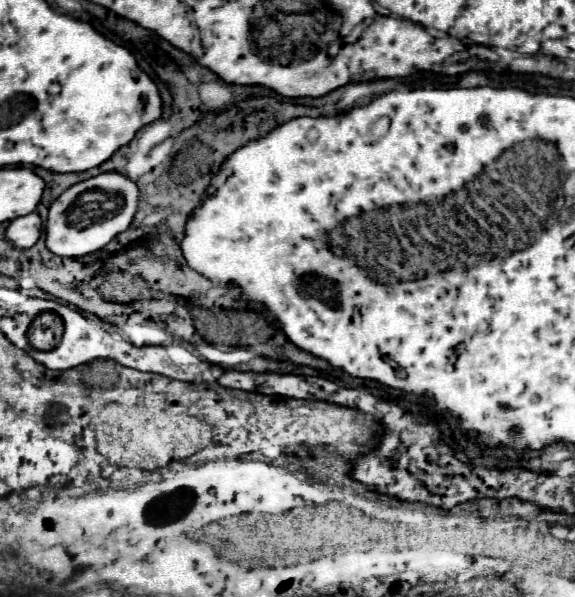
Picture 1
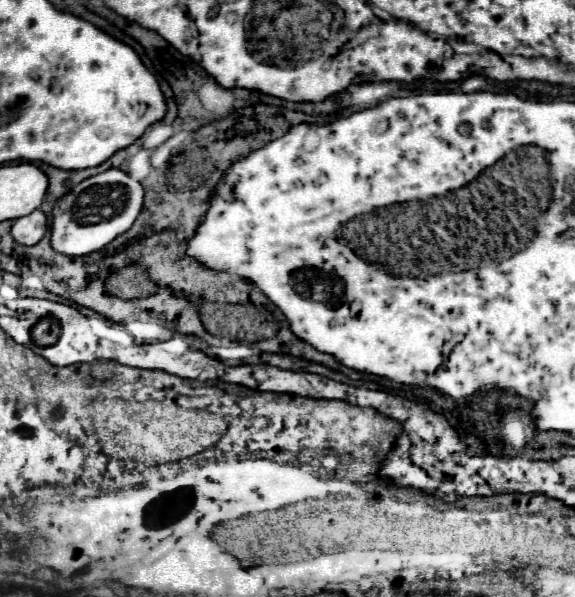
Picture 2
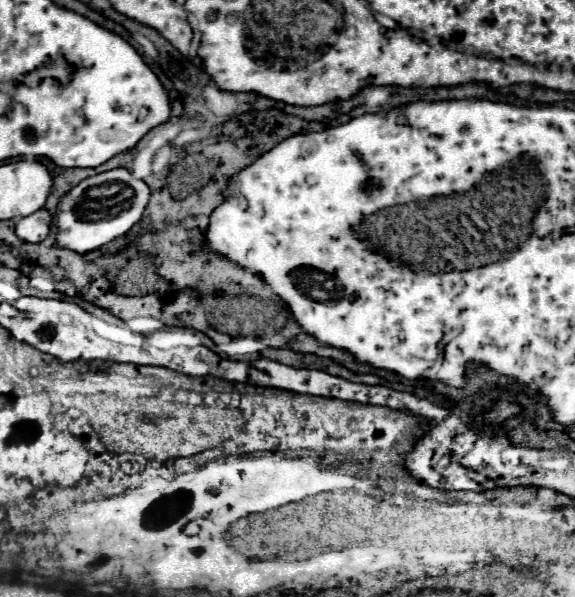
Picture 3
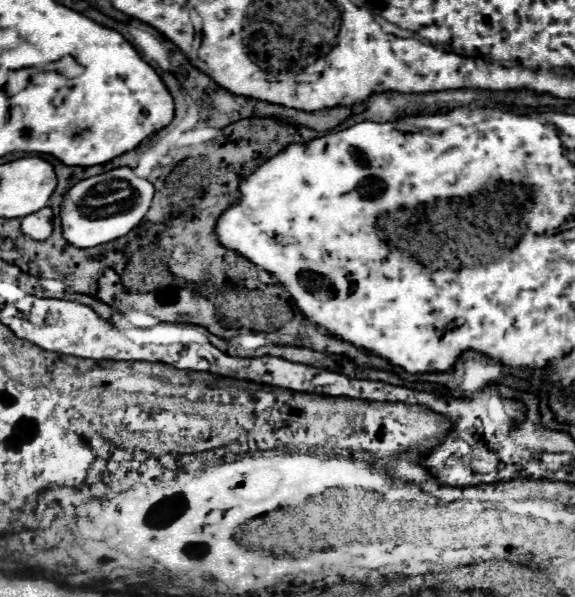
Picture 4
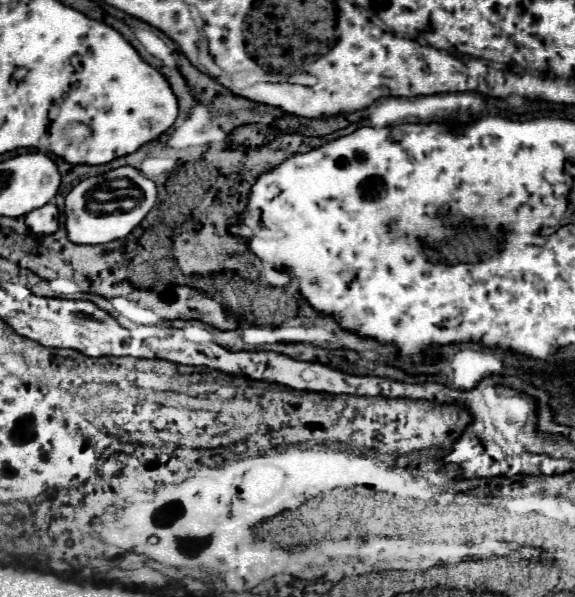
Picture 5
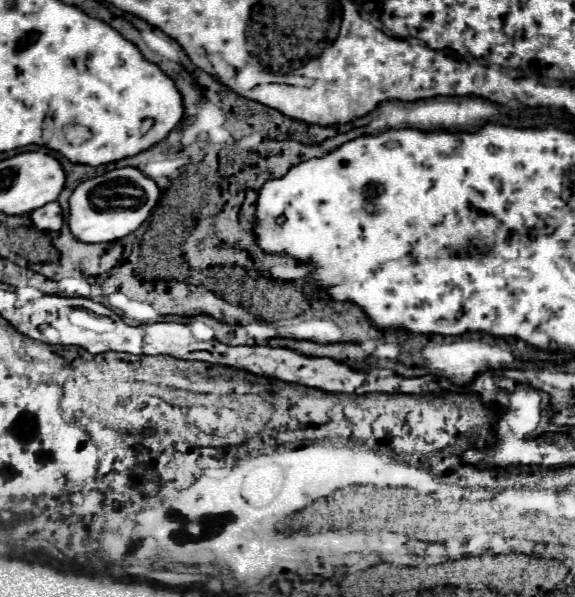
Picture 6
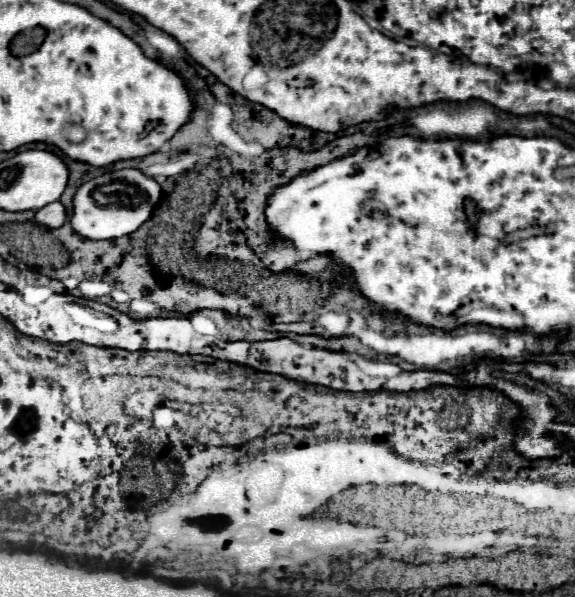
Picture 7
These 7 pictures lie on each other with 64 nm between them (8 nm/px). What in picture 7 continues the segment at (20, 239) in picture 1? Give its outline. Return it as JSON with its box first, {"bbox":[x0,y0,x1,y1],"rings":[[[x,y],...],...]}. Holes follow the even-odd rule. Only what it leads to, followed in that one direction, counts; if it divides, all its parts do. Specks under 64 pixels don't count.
{"bbox":[36,202,66,228],"rings":[[[62,202],[46,204],[36,212],[36,220],[48,228],[60,228],[66,222],[66,208],[62,206]]]}

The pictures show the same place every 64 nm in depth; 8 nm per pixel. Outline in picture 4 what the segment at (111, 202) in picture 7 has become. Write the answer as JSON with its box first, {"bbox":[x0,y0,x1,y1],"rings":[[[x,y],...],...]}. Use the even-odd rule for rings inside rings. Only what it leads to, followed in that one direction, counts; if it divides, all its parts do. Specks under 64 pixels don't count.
{"bbox":[62,168,154,248],"rings":[[[114,168],[100,176],[80,180],[68,190],[62,202],[62,234],[64,238],[78,248],[92,248],[104,242],[112,242],[120,236],[126,236],[134,226],[140,224],[148,212],[154,198],[154,186],[134,174],[132,168]]]}

